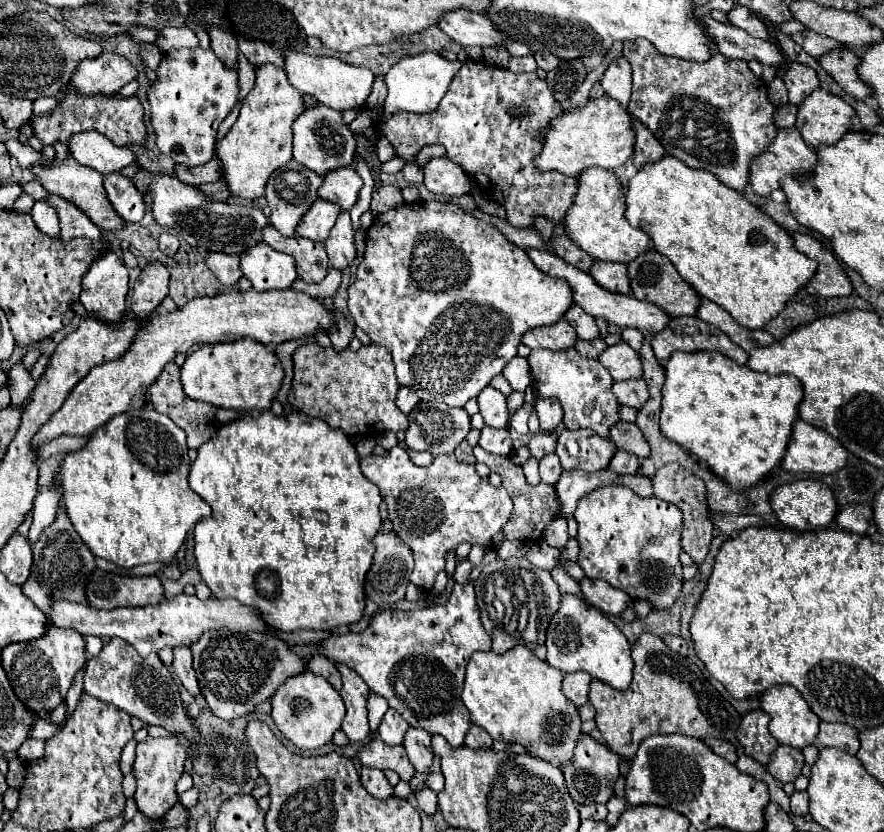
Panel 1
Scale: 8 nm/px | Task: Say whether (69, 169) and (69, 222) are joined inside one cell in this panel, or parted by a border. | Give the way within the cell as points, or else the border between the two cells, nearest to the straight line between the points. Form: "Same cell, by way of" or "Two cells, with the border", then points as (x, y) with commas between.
Two cells, with the border (51, 195), (60, 195), (62, 198), (73, 202), (75, 207), (81, 208), (84, 214), (101, 229)

